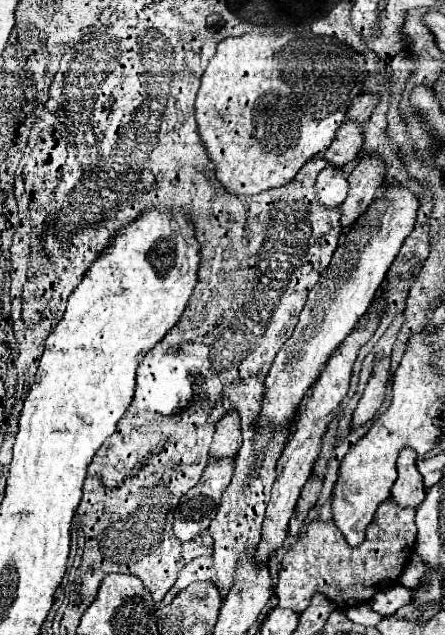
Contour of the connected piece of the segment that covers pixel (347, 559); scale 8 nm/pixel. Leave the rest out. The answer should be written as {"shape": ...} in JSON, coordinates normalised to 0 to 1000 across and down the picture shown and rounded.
{"shape":[[[872,784],[858,797],[849,797],[845,813],[822,835],[822,850],[804,863],[787,863],[746,822],[701,822],[688,841],[643,869],[634,882],[620,923],[620,939],[629,945],[625,954],[679,967],[692,957],[697,942],[719,932],[760,957],[782,957],[827,948],[858,926],[876,926],[876,920],[899,913],[899,904],[930,869],[930,809],[935,803],[894,800]]]}

